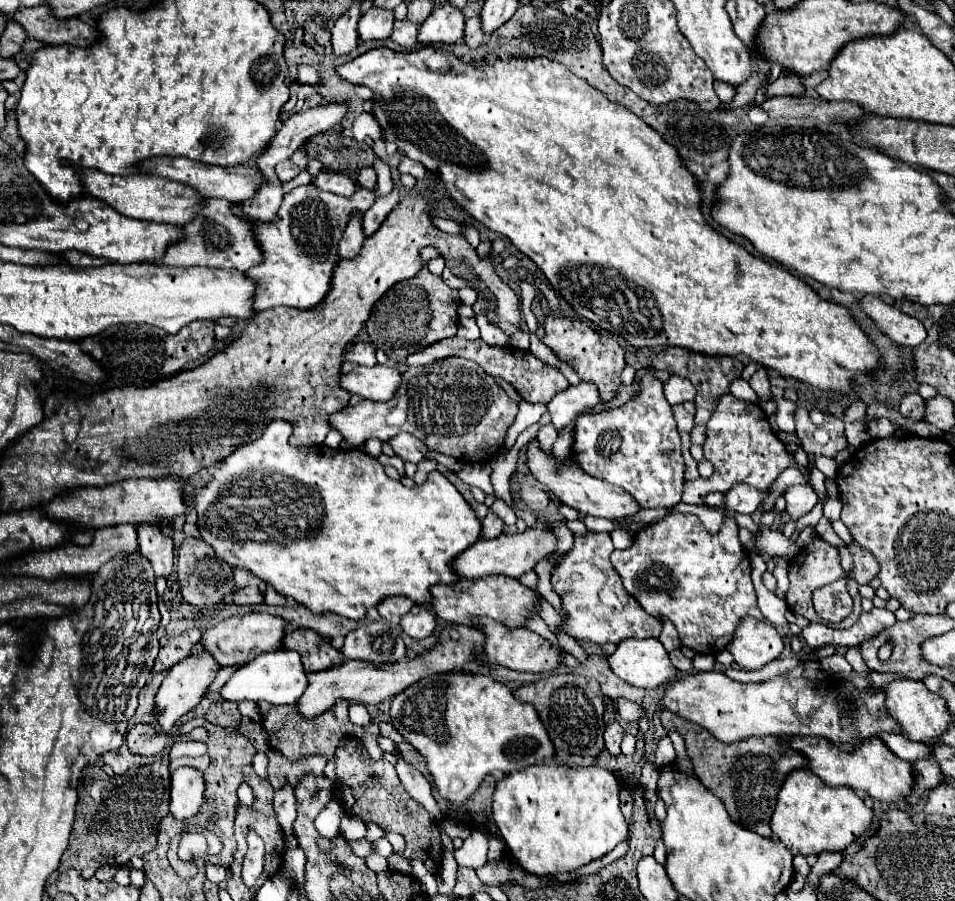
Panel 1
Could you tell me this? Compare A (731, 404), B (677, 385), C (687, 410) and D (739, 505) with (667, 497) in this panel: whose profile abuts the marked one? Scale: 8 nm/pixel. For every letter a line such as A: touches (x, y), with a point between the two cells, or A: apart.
A: touches (682, 490)
B: touches (665, 396)
C: touches (675, 421)
D: apart

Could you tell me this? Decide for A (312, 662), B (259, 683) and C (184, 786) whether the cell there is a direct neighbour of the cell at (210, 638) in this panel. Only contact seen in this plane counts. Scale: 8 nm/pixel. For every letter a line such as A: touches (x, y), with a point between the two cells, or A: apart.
A: touches (281, 640)
B: touches (259, 655)
C: apart

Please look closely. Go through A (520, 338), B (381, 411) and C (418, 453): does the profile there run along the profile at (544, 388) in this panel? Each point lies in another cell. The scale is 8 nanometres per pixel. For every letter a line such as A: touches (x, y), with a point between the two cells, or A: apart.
A: touches (517, 349)
B: touches (459, 357)
C: apart

